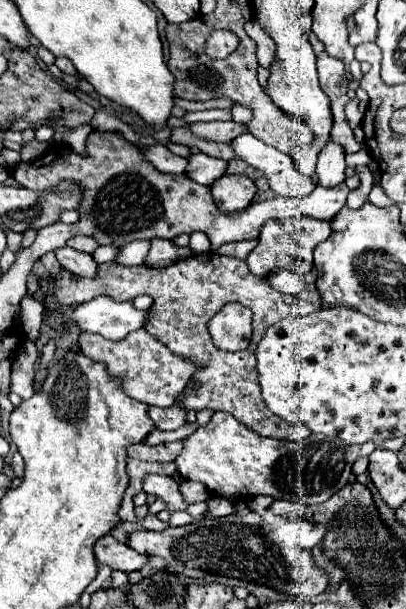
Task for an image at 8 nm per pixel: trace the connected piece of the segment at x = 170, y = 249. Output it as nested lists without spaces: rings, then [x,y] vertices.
[[[153,239],[151,247],[149,247],[149,255],[145,259],[145,265],[147,267],[167,267],[169,263],[175,263],[189,255],[191,255],[191,249],[177,249],[167,239]]]

